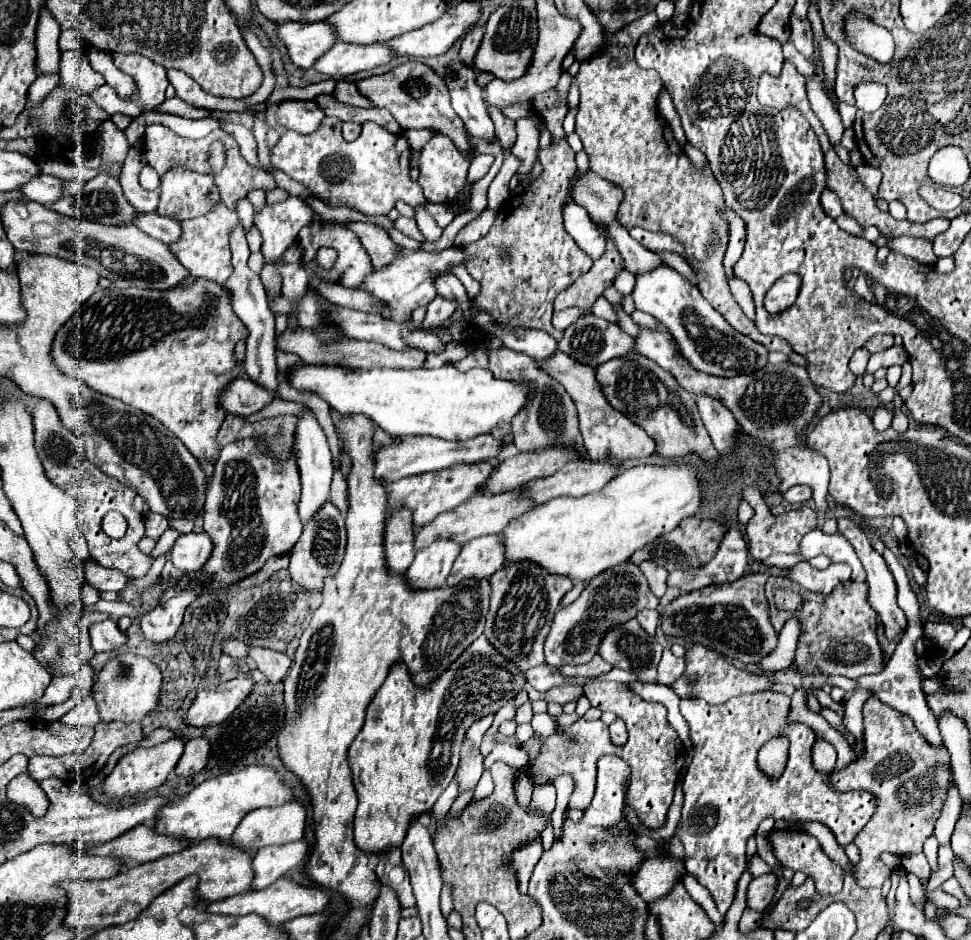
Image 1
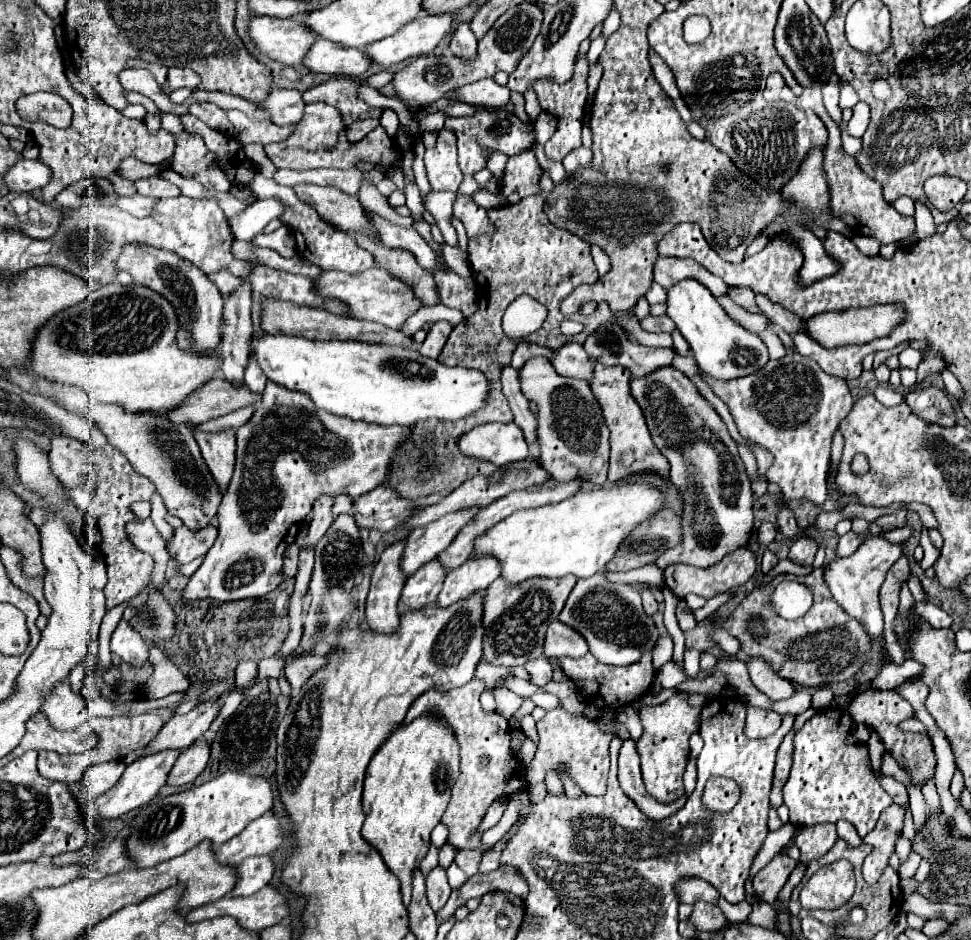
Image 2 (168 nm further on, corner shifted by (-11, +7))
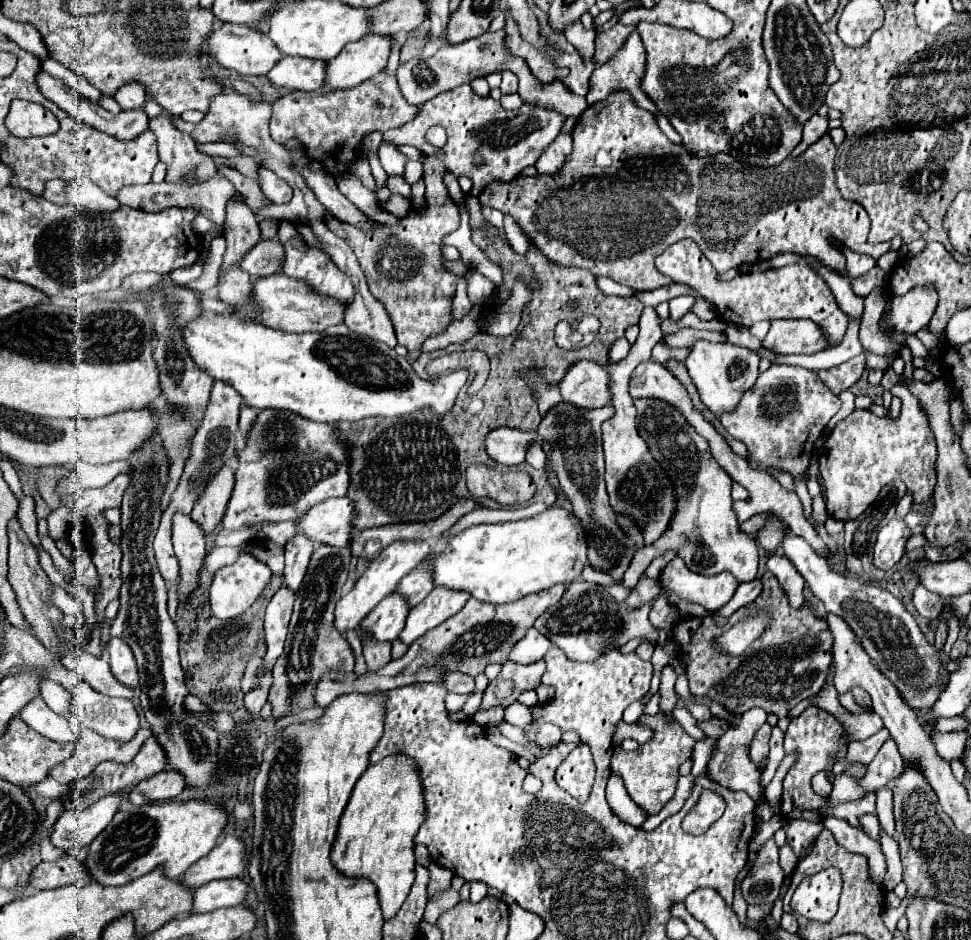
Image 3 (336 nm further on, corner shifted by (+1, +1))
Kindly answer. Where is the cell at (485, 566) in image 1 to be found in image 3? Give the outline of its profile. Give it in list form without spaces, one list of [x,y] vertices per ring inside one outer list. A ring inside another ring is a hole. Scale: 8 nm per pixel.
[[[435,586],[421,604],[411,608],[405,630],[401,632],[399,638],[405,644],[411,644],[425,632],[433,630],[447,618],[455,616],[469,598],[471,598],[471,594],[465,590],[447,590],[445,586]]]

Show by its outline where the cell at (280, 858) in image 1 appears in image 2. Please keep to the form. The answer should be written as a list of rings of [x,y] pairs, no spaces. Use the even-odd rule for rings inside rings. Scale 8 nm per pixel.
[[[253,856],[243,860],[237,868],[237,884],[231,890],[231,896],[251,896],[253,892],[261,890],[269,884],[273,876],[273,860],[269,856]]]

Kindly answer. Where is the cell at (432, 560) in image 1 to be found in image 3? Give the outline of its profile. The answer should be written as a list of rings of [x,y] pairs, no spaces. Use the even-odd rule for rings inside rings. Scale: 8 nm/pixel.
[[[389,594],[383,598],[375,610],[361,622],[361,630],[371,632],[379,640],[395,640],[399,638],[401,630],[405,628],[407,614],[411,610],[411,604],[403,594]]]

